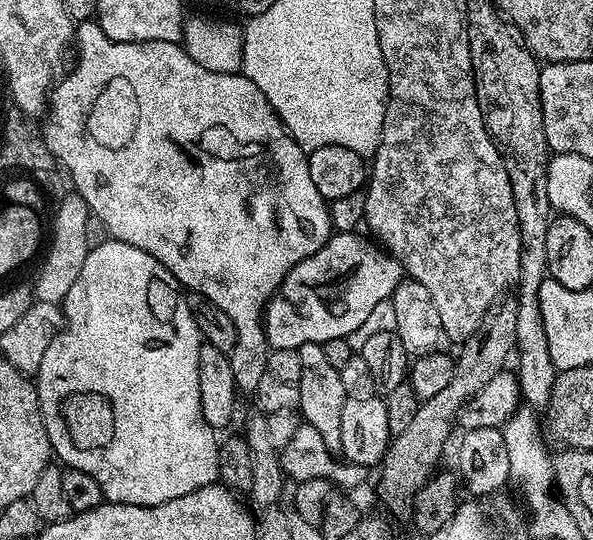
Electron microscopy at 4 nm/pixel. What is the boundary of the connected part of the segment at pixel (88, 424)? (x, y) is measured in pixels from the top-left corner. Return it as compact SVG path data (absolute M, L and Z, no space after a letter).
M107 239L100 243L100 247L91 249L84 259L84 267L80 267L80 275L76 275L76 283L72 283L72 291L68 291L66 296L64 328L54 336L52 343L48 343L48 351L44 351L44 359L36 374L38 406L42 412L42 422L48 431L53 456L63 466L84 471L84 475L92 475L92 479L100 483L103 498L115 505L159 505L168 503L168 499L180 499L180 495L188 495L200 487L215 484L218 481L220 441L219 438L214 438L217 437L215 429L208 427L204 411L200 411L198 352L202 344L198 328L192 319L192 311L186 302L186 293L162 264L148 255L148 251L140 251L140 247L132 247L113 239Z

